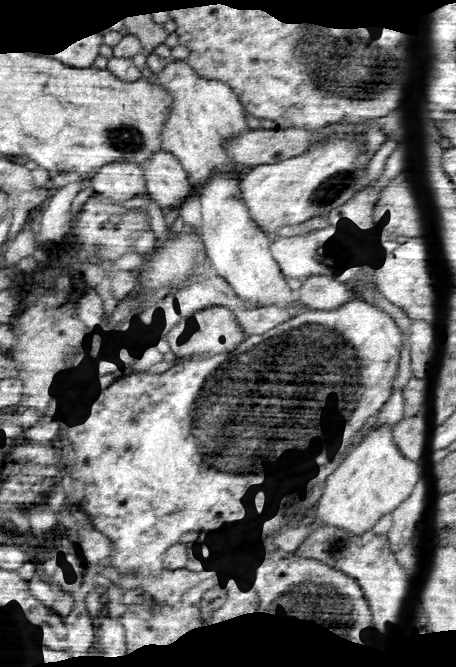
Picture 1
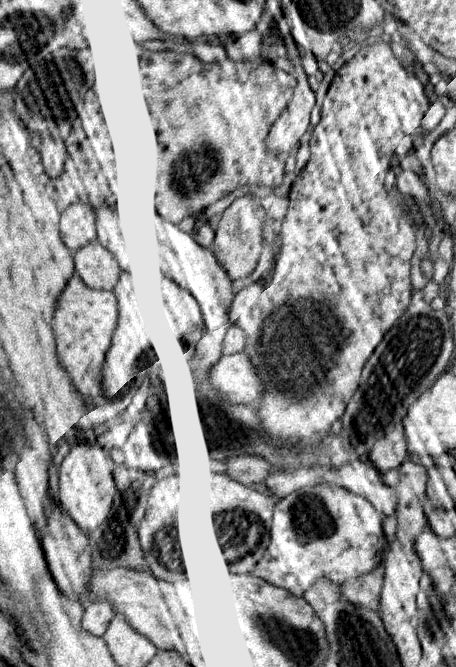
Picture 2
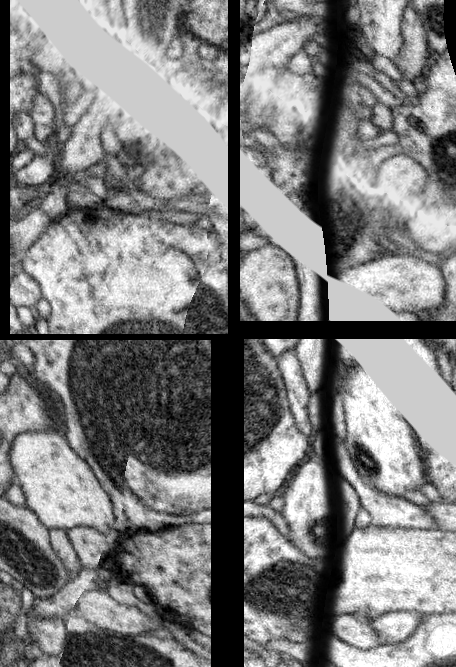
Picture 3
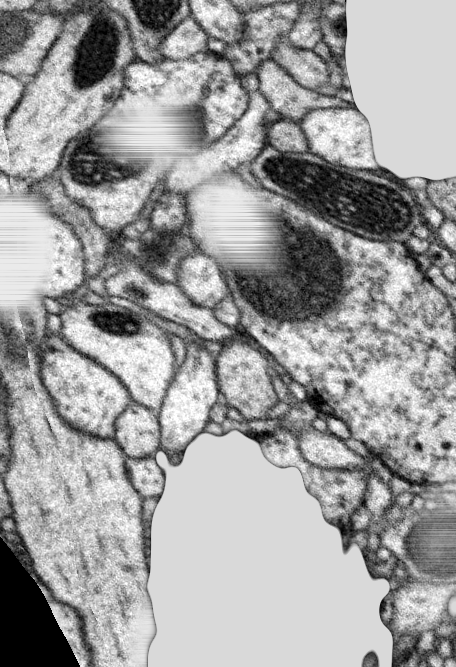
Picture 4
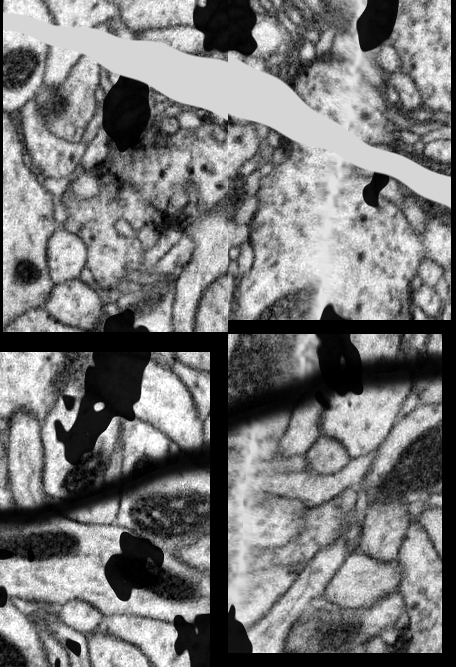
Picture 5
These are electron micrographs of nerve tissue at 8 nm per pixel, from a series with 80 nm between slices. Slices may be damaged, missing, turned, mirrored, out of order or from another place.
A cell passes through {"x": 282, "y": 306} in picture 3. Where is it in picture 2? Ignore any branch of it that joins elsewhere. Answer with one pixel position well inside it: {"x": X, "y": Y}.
{"x": 240, "y": 229}

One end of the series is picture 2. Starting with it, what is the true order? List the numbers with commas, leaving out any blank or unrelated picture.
2, 4, 5, 1, 3

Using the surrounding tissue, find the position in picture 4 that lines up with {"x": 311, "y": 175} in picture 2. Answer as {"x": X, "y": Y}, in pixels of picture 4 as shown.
{"x": 337, "y": 403}

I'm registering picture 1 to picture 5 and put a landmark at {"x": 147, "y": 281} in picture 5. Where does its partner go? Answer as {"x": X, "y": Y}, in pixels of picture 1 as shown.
{"x": 155, "y": 264}

